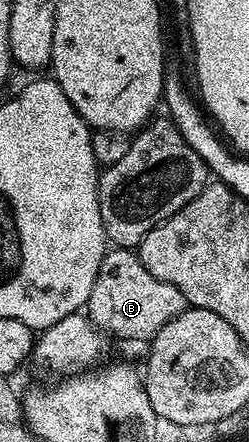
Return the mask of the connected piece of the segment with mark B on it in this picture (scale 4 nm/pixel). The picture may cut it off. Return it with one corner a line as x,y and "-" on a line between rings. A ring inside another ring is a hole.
111,249
101,261
101,269
97,269
97,281
93,281
93,293
89,293
89,301
85,308
85,314
94,327
108,336
116,335
119,339
143,339
149,341
158,333
173,317
177,317
182,311
187,310
189,304
187,298
169,281
161,281
141,265
138,254
131,249

